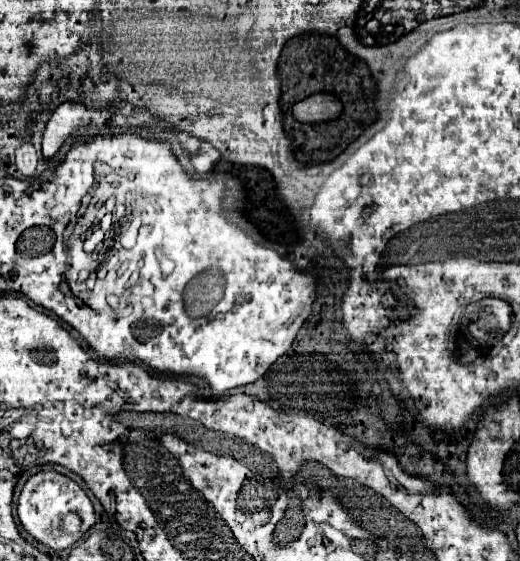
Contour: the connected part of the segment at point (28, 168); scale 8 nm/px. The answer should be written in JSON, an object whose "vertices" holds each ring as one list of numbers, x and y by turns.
{"vertices":[[23,142,19,148,17,148,17,160,19,160,19,172,25,176,25,178,31,178,35,176,35,170,37,170,37,152,33,148,31,142]]}

